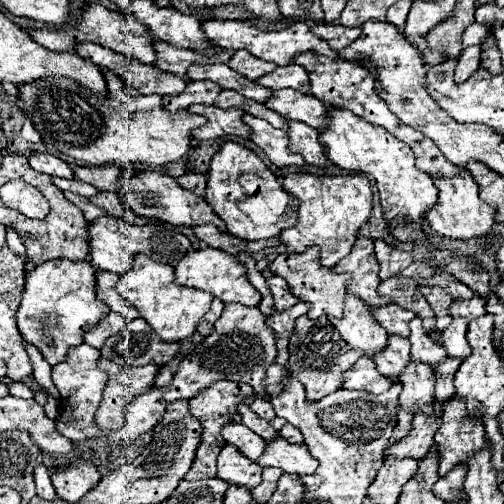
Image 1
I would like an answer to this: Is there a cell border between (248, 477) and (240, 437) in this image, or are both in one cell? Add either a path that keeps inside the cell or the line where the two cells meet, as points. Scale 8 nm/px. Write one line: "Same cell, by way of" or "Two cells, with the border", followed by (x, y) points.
Two cells, with the border (227, 443), (233, 444), (242, 454), (244, 454), (244, 456), (246, 456), (246, 458), (249, 458), (250, 460), (252, 460), (252, 462), (258, 463)

